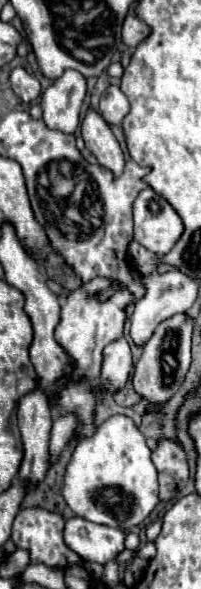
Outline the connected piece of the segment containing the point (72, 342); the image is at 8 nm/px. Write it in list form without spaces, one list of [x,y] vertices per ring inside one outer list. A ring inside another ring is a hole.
[[[93,278],[91,282],[85,282],[81,284],[77,290],[73,290],[65,304],[61,306],[61,322],[57,324],[55,328],[55,338],[57,342],[67,350],[67,354],[75,360],[75,366],[73,366],[73,372],[71,376],[73,378],[79,378],[79,376],[87,376],[89,380],[95,380],[101,372],[101,362],[103,362],[103,356],[101,356],[101,350],[119,340],[123,336],[123,328],[125,328],[125,322],[127,322],[127,306],[133,302],[133,294],[131,290],[119,282],[119,280],[109,280],[109,278]],[[105,288],[113,288],[113,294],[107,298],[107,300],[99,300],[97,294]]]

